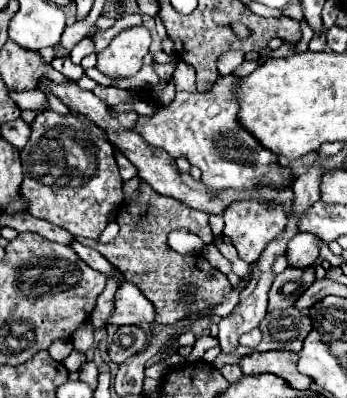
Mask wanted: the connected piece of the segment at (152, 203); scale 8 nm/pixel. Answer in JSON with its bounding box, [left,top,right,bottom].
[86,183,232,323]

